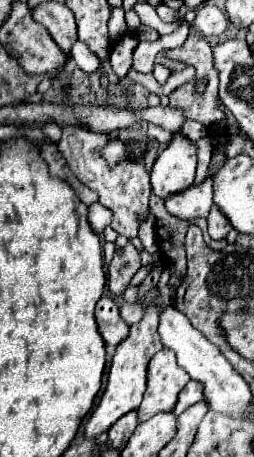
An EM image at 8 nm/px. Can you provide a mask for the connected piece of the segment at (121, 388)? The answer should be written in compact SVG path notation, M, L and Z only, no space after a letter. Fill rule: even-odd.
M171 293L168 296L160 294L159 299L155 301L153 307L147 309L147 313L143 315L143 319L131 327L129 335L117 345L115 355L111 359L111 367L109 367L109 379L107 379L107 387L103 391L103 397L97 405L97 409L91 413L89 421L85 423L85 437L97 437L103 431L107 431L121 415L125 415L131 409L137 409L143 397L143 391L147 387L147 365L151 361L151 357L163 347L159 333L157 331L159 324L159 307L170 304Z

